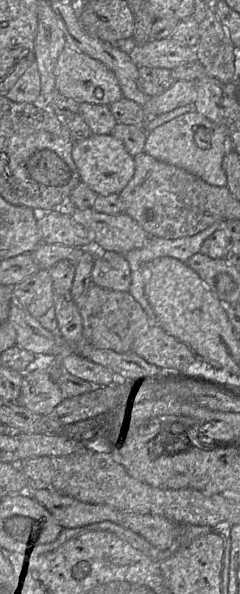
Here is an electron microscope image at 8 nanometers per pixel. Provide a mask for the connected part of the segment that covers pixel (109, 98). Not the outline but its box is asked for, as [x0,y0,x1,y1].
[54,46,123,105]

